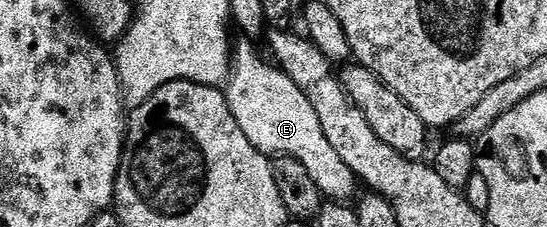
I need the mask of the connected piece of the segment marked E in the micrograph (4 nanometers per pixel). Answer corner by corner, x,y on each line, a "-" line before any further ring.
242,42
234,44
231,61
232,72
225,84
227,104
233,117
237,117
237,125
241,125
241,133
245,133
245,137
249,137
249,141
253,141
253,145
258,151
262,151
268,157
291,155
297,161
301,161
301,165
305,165
305,169
309,169
309,177
313,177
313,181
317,181
317,189
321,189
328,200
350,200
350,195
354,193
355,187
357,188
355,174
351,172
349,165
345,165
345,161
341,161
341,157
333,149
333,145
329,145
325,132
321,130
321,121
317,121
317,112
314,111
313,105
309,105
309,97
305,97
305,93
301,93
301,89
297,89
297,85
293,85
293,81
289,81
286,73
280,71
266,58
263,60
259,56
254,42

